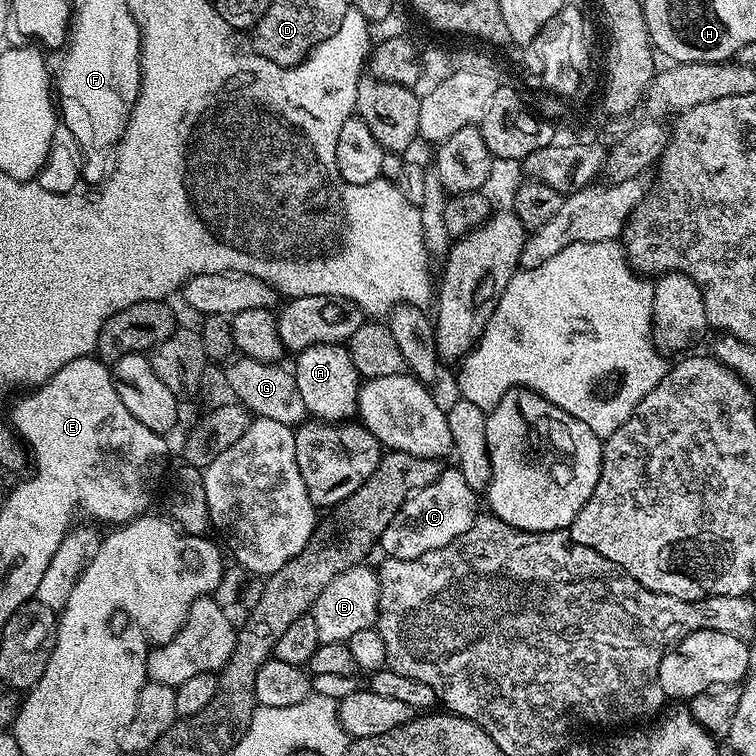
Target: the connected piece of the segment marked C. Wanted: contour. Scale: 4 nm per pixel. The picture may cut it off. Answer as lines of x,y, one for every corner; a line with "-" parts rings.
455,466
445,467
436,481
412,493
394,514
393,520
379,538
379,550
384,551
385,557
409,560
422,554
430,554
430,550
438,550
438,546
454,542
454,538
466,534
466,530
470,530
470,526
475,522
478,515
476,500
478,494
470,490
460,469

